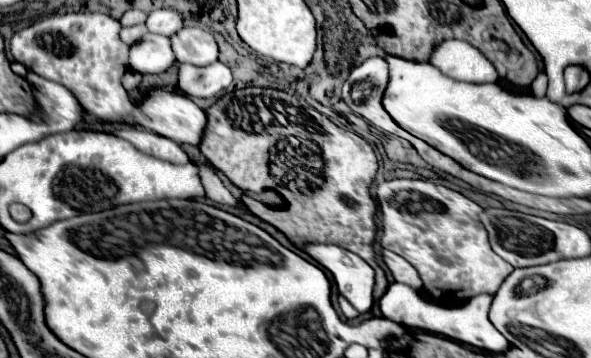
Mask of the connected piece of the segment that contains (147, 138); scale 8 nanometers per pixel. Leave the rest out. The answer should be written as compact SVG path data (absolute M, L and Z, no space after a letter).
M116 126L116 128L108 128L112 134L132 142L140 152L150 154L154 158L172 162L172 164L188 164L190 158L186 156L186 152L174 144L172 140L158 136L154 132L146 132L146 130L138 130L134 126Z

